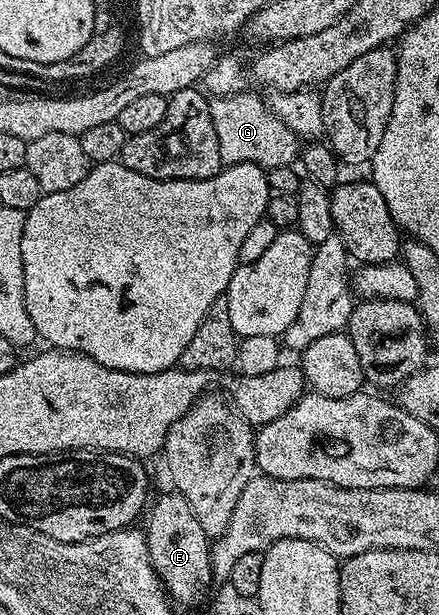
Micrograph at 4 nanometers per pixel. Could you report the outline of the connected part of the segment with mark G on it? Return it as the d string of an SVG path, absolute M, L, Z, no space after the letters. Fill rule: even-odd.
M247 92L217 95L210 100L210 114L213 116L218 151L221 152L223 163L228 166L253 162L269 171L277 167L292 166L301 153L300 138L285 127L285 123L281 123L265 101L262 102L257 96Z

